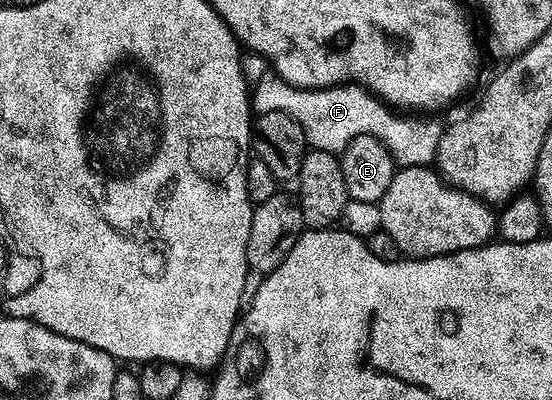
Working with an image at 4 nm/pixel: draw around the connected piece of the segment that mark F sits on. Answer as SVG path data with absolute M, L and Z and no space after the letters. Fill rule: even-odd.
M272 70L256 78L252 85L251 108L257 114L282 112L295 118L310 149L340 154L359 135L371 135L387 148L397 168L432 165L437 159L439 138L443 131L442 121L437 121L437 118L414 118L402 114L358 84L337 84L333 88L296 88Z

